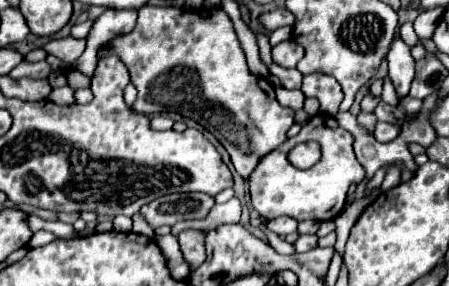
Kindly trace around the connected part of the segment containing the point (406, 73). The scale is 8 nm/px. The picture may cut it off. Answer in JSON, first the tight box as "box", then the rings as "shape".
{"box":[387,37,415,99],"shape":[[[397,37],[391,45],[391,51],[387,55],[389,61],[389,79],[395,85],[397,97],[403,99],[409,93],[409,85],[415,75],[415,61],[411,57],[411,49],[403,43],[401,37]]]}

